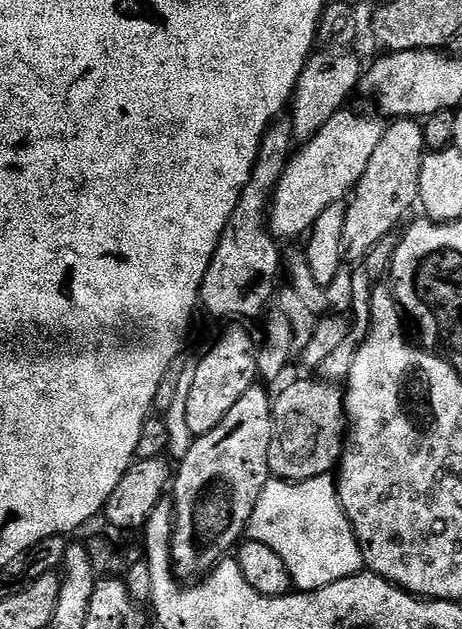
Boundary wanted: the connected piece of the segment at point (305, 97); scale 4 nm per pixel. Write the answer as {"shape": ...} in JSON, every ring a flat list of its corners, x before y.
{"shape":[[316,51,308,58,306,67,296,84,296,92,292,95,290,102,290,120,292,122,292,135,297,142,309,141,315,133,322,131,330,119,334,119,336,113,345,108,344,105,352,97,355,89,359,90,362,85,362,65,352,51]]}

